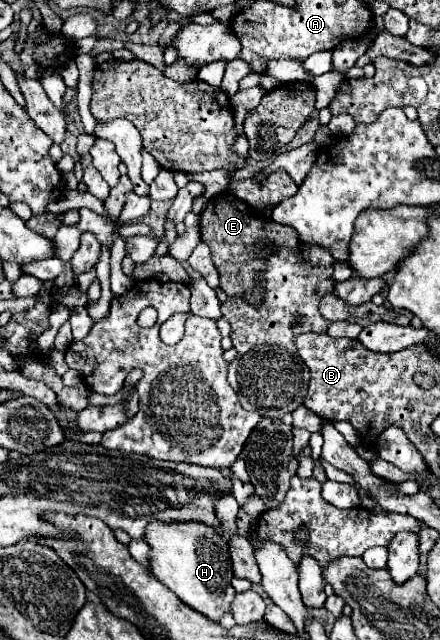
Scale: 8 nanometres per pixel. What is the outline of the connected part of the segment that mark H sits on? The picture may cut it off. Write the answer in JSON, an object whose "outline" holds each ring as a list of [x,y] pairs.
{"outline":[[[150,523],[144,541],[150,545],[150,571],[186,605],[214,621],[230,611],[236,591],[230,585],[234,571],[224,535],[218,535],[212,527],[204,527],[204,523]]]}

